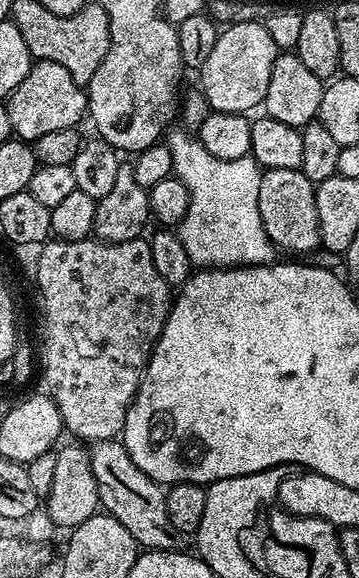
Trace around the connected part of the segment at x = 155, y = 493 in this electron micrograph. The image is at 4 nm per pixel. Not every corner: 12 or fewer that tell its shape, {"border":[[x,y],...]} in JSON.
{"border":[[124,443],[88,449],[100,507],[145,550],[172,552],[179,533],[166,489]]}

